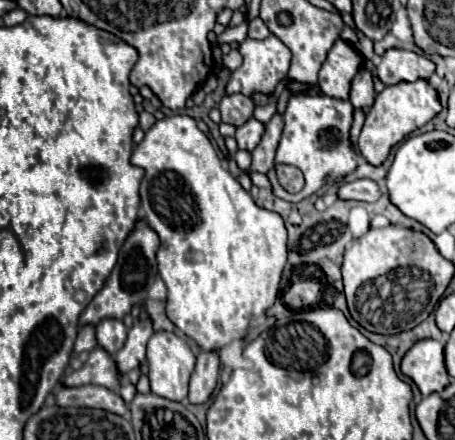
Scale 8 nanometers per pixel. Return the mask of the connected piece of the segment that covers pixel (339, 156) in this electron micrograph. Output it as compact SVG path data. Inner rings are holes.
M292 95L284 113L284 131L282 139L276 149L276 163L294 165L304 173L306 185L300 193L286 193L280 187L276 173L268 173L272 183L272 193L284 201L300 201L316 193L324 183L332 183L338 177L346 177L358 165L358 149L350 141L350 127L352 127L352 113L354 107L350 101L334 99L328 95Z

